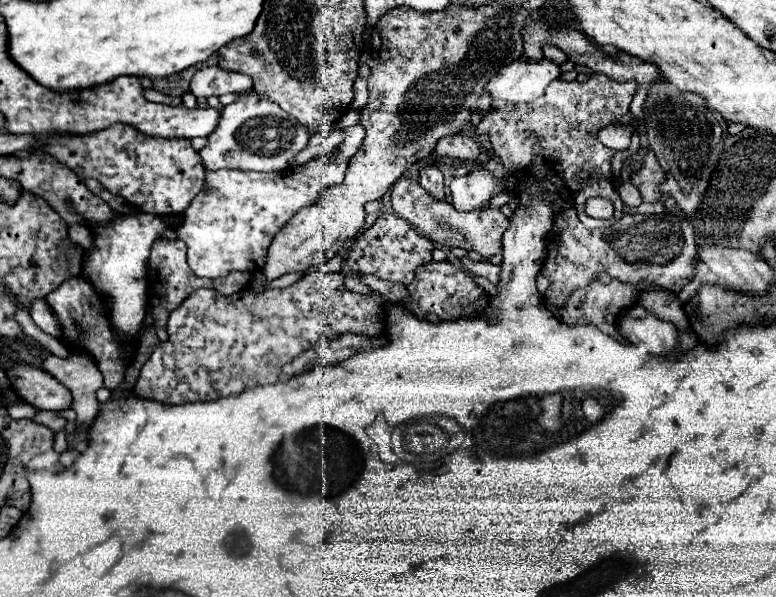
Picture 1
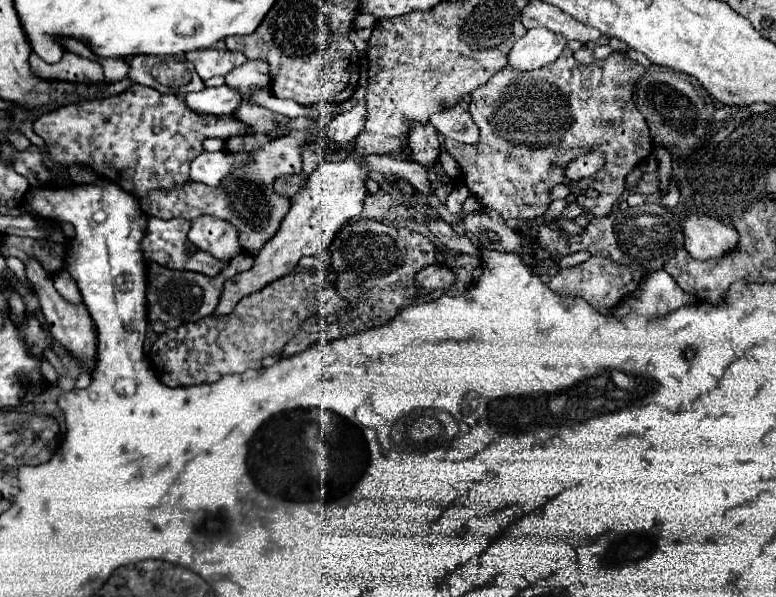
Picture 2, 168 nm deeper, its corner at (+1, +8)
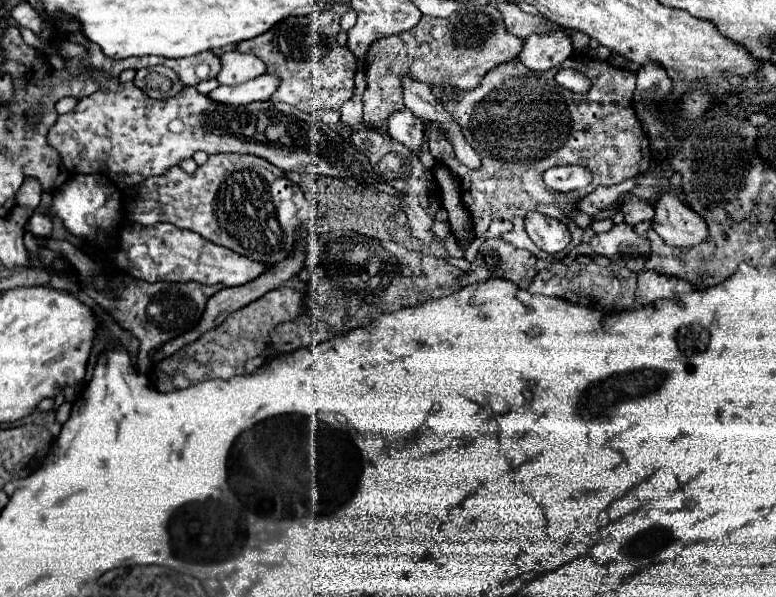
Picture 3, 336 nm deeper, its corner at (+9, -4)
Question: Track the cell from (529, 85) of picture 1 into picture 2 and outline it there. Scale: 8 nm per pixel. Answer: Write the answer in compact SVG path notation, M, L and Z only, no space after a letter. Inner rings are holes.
M529 30L515 42L509 54L509 64L517 70L535 70L555 62L565 46L567 40L551 30Z

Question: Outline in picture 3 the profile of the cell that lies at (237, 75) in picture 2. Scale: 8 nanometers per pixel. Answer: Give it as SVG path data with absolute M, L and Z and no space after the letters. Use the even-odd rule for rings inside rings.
M235 50L225 52L221 56L221 64L223 64L223 68L217 76L217 82L225 84L225 86L249 82L249 80L253 80L265 72L265 64L257 56L241 54Z

